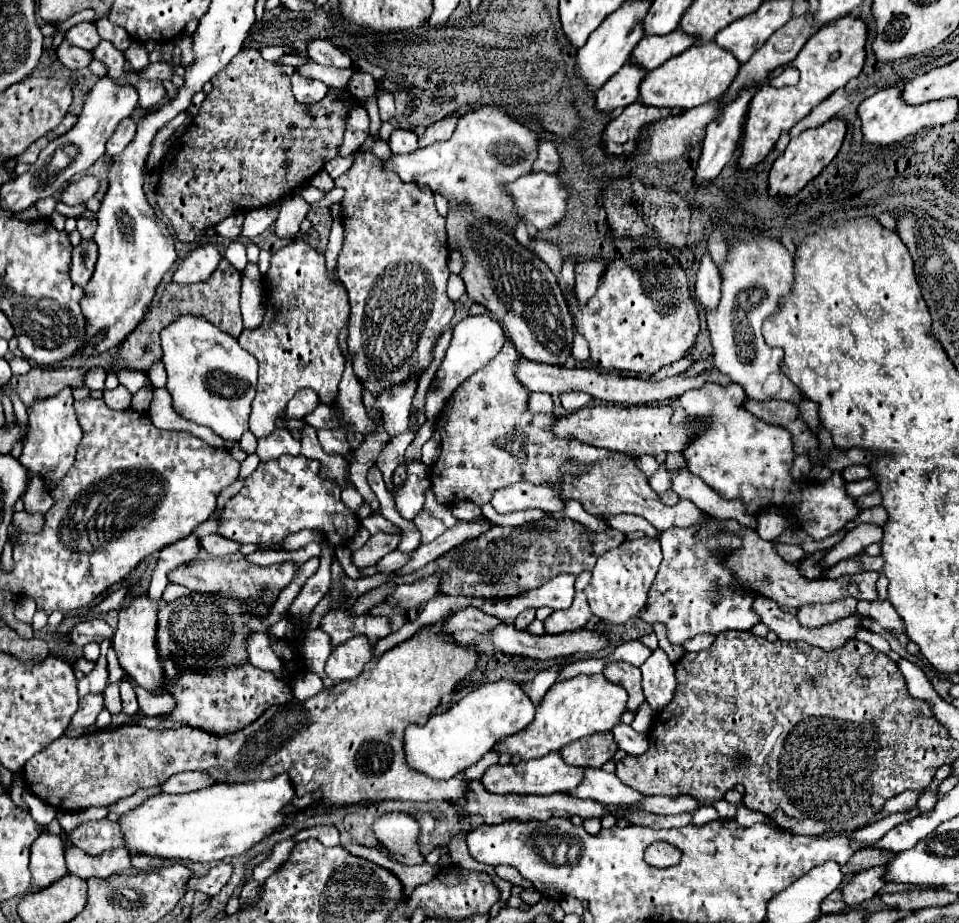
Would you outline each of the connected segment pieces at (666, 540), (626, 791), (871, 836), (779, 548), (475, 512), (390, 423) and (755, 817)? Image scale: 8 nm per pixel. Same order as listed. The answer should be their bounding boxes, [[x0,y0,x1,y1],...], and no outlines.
[[640,526,758,644],[572,768,644,806],[852,808,918,846],[772,540,804,562],[450,500,482,520],[362,382,416,438],[736,806,772,826]]

